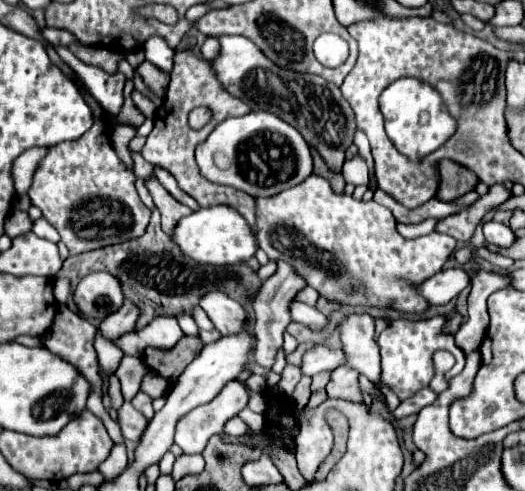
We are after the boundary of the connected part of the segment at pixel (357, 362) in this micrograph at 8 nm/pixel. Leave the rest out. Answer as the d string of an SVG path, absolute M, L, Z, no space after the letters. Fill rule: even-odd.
M348 315L340 323L340 339L348 355L348 367L368 377L386 395L388 407L398 407L400 399L380 383L380 349L374 341L374 319L370 315Z

